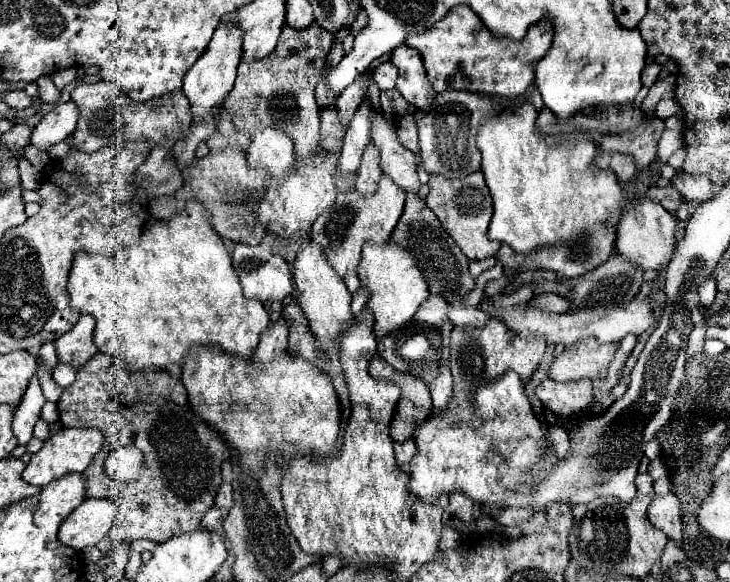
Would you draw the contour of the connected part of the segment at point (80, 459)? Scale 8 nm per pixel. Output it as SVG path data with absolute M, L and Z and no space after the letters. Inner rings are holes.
M61 428L51 440L47 440L43 444L43 448L31 456L25 472L23 472L23 480L33 484L33 486L47 486L53 480L59 480L67 474L75 474L75 472L83 472L93 456L99 452L99 448L103 446L103 434L95 428Z

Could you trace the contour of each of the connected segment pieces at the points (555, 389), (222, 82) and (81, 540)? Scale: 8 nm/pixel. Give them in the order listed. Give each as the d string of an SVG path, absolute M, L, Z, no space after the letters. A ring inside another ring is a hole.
M551 378L543 380L535 388L537 398L543 402L545 408L555 412L557 416L569 418L583 412L593 400L593 384L591 380L577 380L577 382L553 382Z
M219 24L213 36L213 42L207 46L207 50L201 54L201 58L189 68L189 72L183 78L183 94L189 100L191 106L191 116L193 116L193 124L203 122L209 112L217 106L221 106L225 102L225 98L229 96L229 92L233 90L233 82L237 76L237 64L241 62L241 28L237 28L235 24Z
M85 498L59 526L59 542L73 550L83 550L101 542L115 520L117 506L105 498Z

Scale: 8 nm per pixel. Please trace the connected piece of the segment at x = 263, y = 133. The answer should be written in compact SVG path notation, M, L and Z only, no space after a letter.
M263 128L253 134L251 146L247 150L247 162L249 166L261 166L269 174L275 174L275 170L293 170L295 164L295 152L291 138L273 128Z

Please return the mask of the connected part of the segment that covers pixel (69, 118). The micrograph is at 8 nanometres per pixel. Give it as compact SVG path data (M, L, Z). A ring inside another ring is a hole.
M69 100L69 102L61 102L55 108L51 108L43 120L33 128L31 134L31 144L41 150L47 152L53 144L67 140L75 126L77 126L77 106Z

